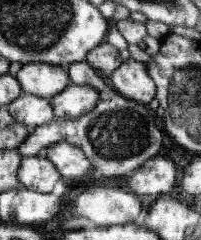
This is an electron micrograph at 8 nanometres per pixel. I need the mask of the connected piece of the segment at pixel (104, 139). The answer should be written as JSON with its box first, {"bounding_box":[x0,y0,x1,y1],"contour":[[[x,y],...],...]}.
{"bounding_box":[17,61,161,179],"contour":[[[85,61],[70,63],[65,66],[70,78],[77,83],[95,87],[99,91],[99,100],[92,111],[79,118],[55,118],[45,125],[31,130],[26,141],[17,150],[23,158],[31,157],[40,150],[57,142],[67,142],[81,147],[91,162],[91,169],[96,177],[121,177],[126,179],[137,170],[143,162],[157,156],[161,147],[161,129],[155,123],[153,113],[138,102],[123,98],[114,91],[108,79],[100,75]]]}

